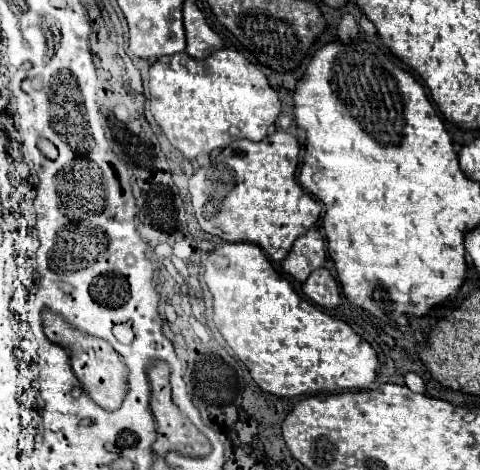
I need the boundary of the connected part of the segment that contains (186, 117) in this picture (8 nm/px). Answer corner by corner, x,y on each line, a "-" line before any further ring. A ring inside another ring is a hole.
223,48
205,60
193,60
185,52
161,56
149,74
155,122
189,160
221,150
239,138
263,140
281,110
279,96
269,86
267,76
237,50

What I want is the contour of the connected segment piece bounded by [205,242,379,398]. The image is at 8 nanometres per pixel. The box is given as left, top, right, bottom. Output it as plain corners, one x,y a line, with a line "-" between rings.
239,242
239,244
223,244
223,246
219,246
217,250
213,250
213,252
209,254
209,258
207,258
207,262
205,262
205,282
207,282
207,286
209,286
211,294
213,294
213,300
215,300
215,302
213,302
213,308
215,308
215,312
213,312
213,320
215,320
217,330
221,332
221,336
225,338
225,342
231,346
231,350
233,350
233,352
235,352
235,354
241,358
241,362
243,362
247,368
249,368
249,372
251,372
253,380
259,384
259,388
261,388
261,390
271,392
271,394
275,394
275,396
293,398
293,396
317,394
317,392
365,390
365,388
369,388
369,386
375,382
375,378
377,378
379,358
377,358
377,354
375,354
373,346
371,346
367,340
363,340
359,334
355,334
347,322
343,322
343,320
339,320
339,318
333,318
333,316
325,314
323,310
319,310
317,306
313,306
309,300
301,298
301,296
299,296
299,294
293,290
293,284
291,284
291,282
289,282
289,280
287,280
283,274
279,274
279,272
277,272
277,270
271,266
271,262
267,260
265,252
263,252
259,246
249,244
249,242

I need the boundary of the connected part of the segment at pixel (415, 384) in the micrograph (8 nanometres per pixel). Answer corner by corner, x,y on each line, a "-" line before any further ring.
407,372
407,374
405,374
405,384
407,384
413,392
425,392
425,382
423,382
421,376
415,374
415,372

